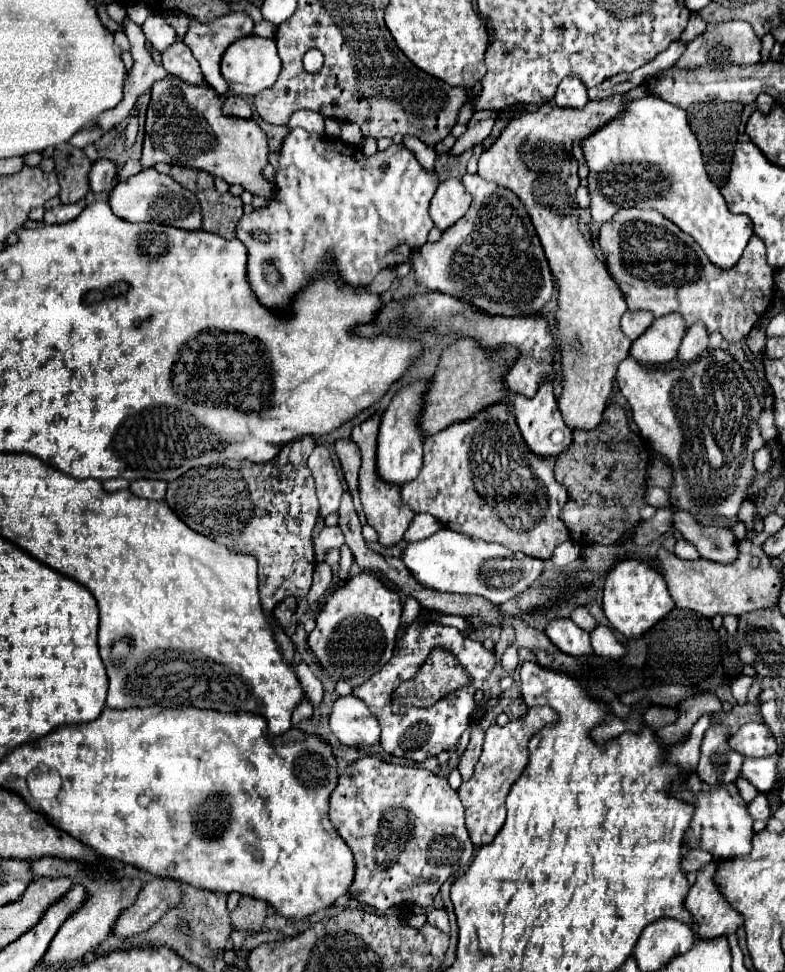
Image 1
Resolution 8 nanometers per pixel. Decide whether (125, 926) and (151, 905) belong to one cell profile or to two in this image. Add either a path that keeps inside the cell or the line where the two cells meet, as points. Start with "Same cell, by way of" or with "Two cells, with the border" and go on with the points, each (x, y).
Same cell, by way of (140, 913)

